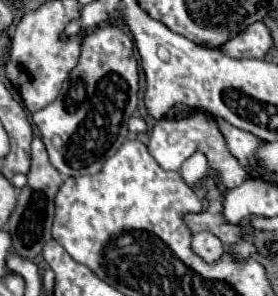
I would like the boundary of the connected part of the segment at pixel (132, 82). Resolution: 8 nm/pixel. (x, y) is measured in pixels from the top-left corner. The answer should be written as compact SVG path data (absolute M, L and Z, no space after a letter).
M103 24L95 32L89 32L81 46L81 58L69 78L63 82L63 88L55 102L33 114L33 122L39 128L43 144L49 154L49 162L63 176L85 176L97 174L105 160L111 158L121 144L127 140L127 118L133 116L139 104L139 68L133 56L133 40L117 26Z

